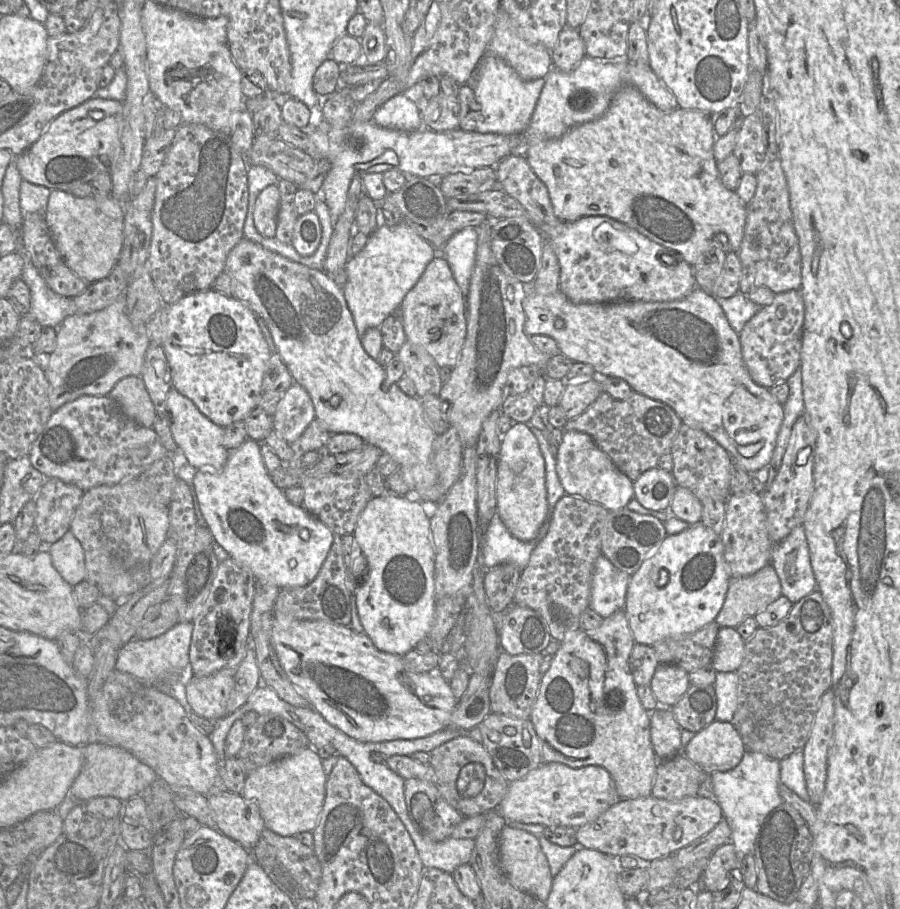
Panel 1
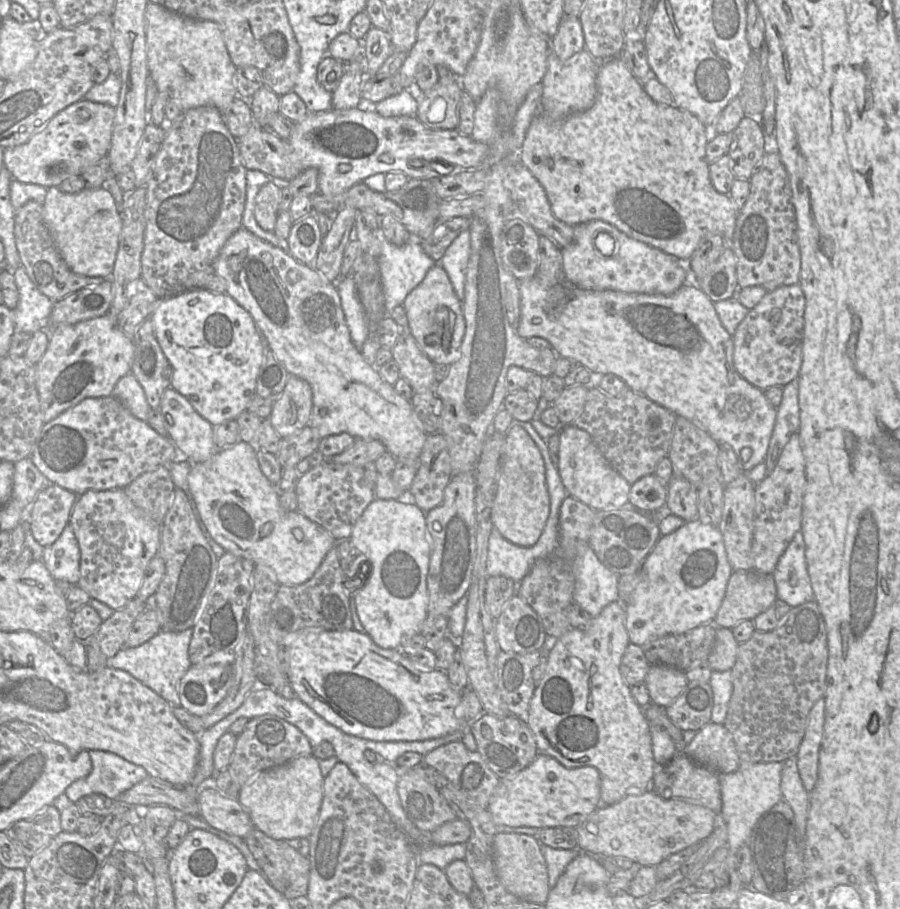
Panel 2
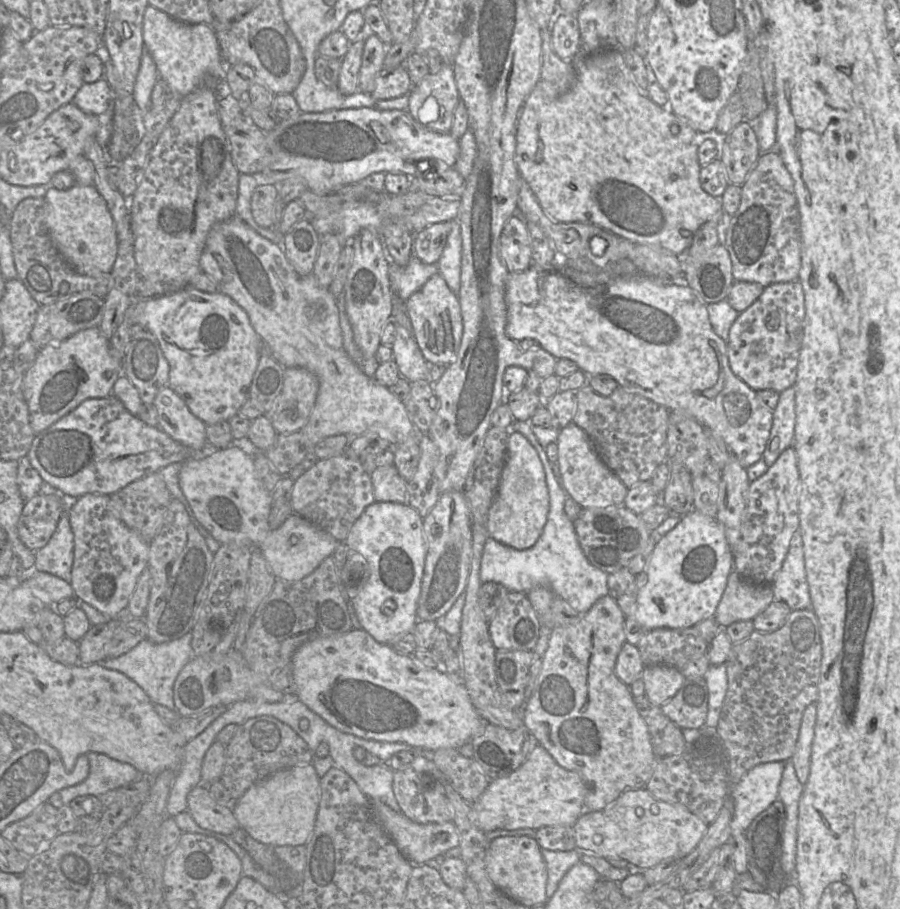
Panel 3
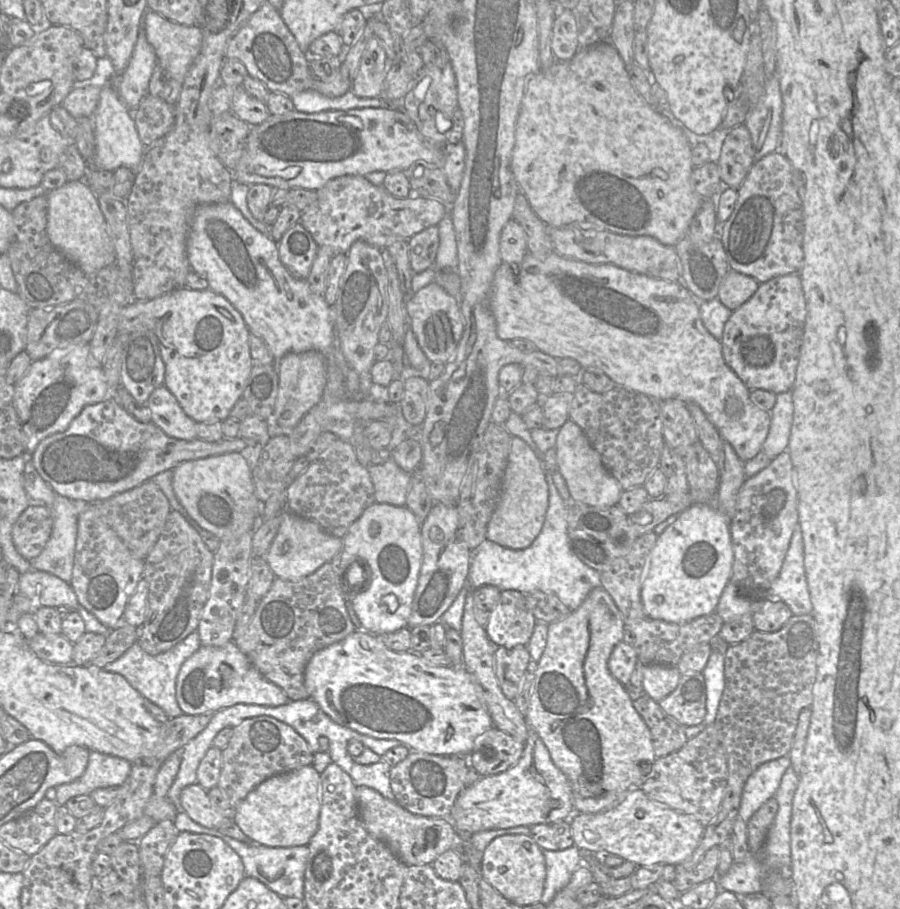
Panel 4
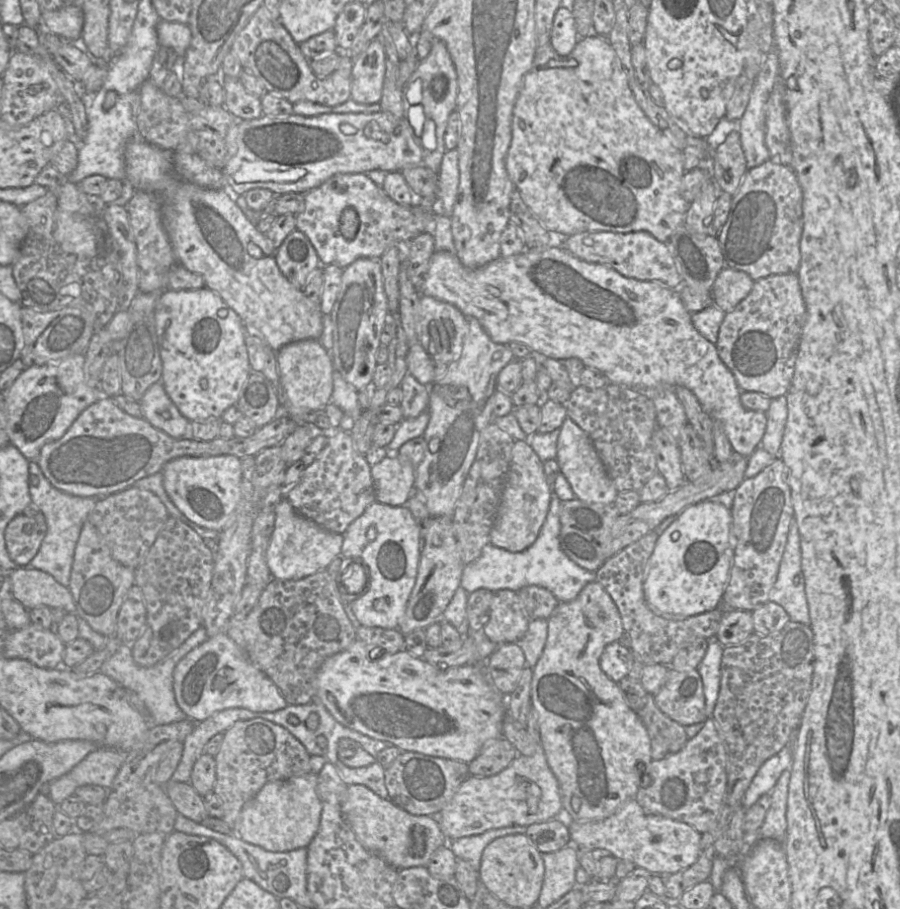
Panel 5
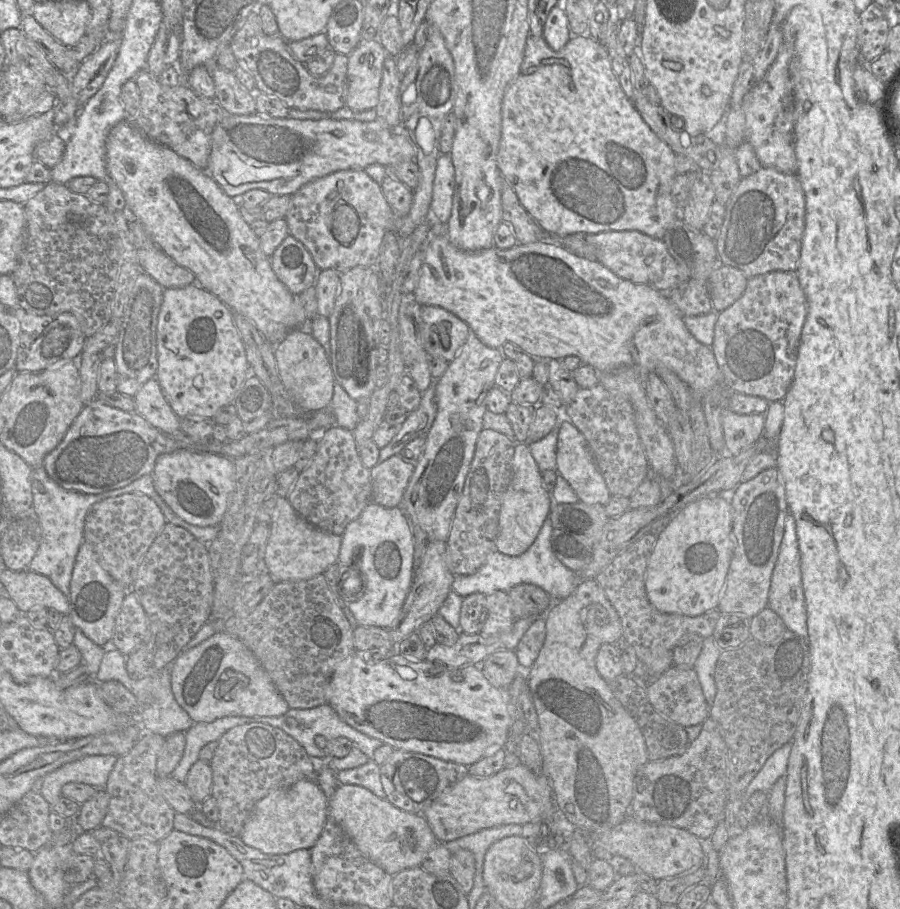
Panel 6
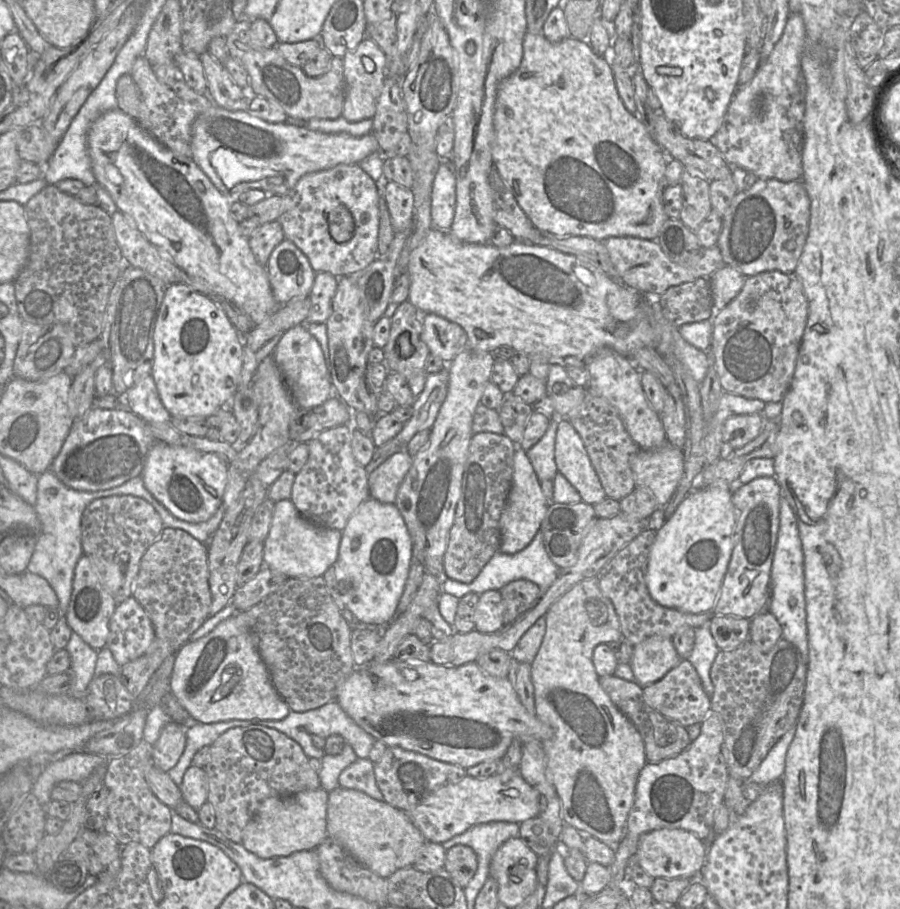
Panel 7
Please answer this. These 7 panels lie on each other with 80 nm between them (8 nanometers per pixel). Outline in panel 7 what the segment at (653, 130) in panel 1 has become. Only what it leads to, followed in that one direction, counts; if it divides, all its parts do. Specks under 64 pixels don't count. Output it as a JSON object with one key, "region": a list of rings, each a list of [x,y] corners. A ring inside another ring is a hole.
{"region":[[[527,31],[523,40],[523,57],[519,68],[498,85],[493,126],[493,165],[535,228],[555,235],[587,236],[597,240],[622,236],[657,239],[664,222],[668,219],[662,201],[663,189],[666,185],[664,176],[666,168],[664,152],[666,151],[663,151],[652,139],[636,116],[627,111],[619,97],[610,64],[603,57],[596,55],[587,43],[573,37],[552,43],[543,34],[532,34]]]}

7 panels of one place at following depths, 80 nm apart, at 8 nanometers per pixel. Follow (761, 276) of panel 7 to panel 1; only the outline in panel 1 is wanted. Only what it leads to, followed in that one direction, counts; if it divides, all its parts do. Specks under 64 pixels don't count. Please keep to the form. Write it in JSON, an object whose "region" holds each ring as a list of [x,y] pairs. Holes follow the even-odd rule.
{"region":[[[800,289],[775,294],[771,304],[763,306],[739,333],[745,366],[758,384],[767,389],[786,382],[800,366],[804,300]]]}

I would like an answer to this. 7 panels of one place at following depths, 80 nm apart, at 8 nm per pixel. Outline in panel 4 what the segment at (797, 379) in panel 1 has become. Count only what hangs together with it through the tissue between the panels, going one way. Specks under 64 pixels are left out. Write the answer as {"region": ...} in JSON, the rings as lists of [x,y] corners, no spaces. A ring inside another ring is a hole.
{"region":[[[791,391],[776,395],[776,402],[770,413],[771,422],[762,451],[772,460],[788,449],[794,414]]]}

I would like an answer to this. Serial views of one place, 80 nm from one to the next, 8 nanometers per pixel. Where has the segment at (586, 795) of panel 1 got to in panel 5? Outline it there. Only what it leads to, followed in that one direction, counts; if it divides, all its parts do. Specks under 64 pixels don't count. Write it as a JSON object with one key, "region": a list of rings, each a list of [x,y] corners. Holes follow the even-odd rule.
{"region":[[[535,708],[528,714],[527,731],[537,743],[535,753],[530,756],[518,755],[515,760],[498,774],[488,777],[469,776],[461,783],[450,802],[435,816],[448,841],[482,834],[488,830],[510,826],[530,826],[554,819],[563,808],[558,781],[550,769],[545,751],[541,745],[541,735]]]}

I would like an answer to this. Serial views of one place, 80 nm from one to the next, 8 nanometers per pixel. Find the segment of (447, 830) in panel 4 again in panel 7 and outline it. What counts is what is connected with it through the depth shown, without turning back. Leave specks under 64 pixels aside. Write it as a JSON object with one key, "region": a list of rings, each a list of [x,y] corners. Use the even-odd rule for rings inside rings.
{"region":[[[341,786],[328,795],[327,836],[340,844],[360,864],[385,879],[399,869],[413,866],[419,850],[426,842],[407,812],[395,808],[386,801],[376,800],[362,791]]]}

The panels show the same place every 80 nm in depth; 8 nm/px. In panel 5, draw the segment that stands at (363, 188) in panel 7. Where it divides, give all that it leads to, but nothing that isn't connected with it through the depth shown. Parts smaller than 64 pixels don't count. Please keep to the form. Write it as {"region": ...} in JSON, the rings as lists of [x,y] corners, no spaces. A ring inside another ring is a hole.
{"region":[[[365,173],[336,174],[304,193],[304,201],[304,210],[296,215],[296,229],[309,239],[322,266],[332,264],[341,269],[359,258],[380,259],[389,246],[407,244],[428,231],[437,216],[435,202],[415,200],[411,205],[400,205]],[[346,208],[354,209],[359,219],[357,234],[352,240],[344,238],[339,230],[340,216]]]}

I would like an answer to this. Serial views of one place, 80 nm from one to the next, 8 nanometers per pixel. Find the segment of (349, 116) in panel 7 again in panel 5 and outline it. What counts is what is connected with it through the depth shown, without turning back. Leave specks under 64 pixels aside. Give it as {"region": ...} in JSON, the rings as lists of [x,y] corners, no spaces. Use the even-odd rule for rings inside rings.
{"region":[[[379,38],[353,59],[350,99],[359,104],[376,104],[382,97],[385,76],[384,46]]]}

